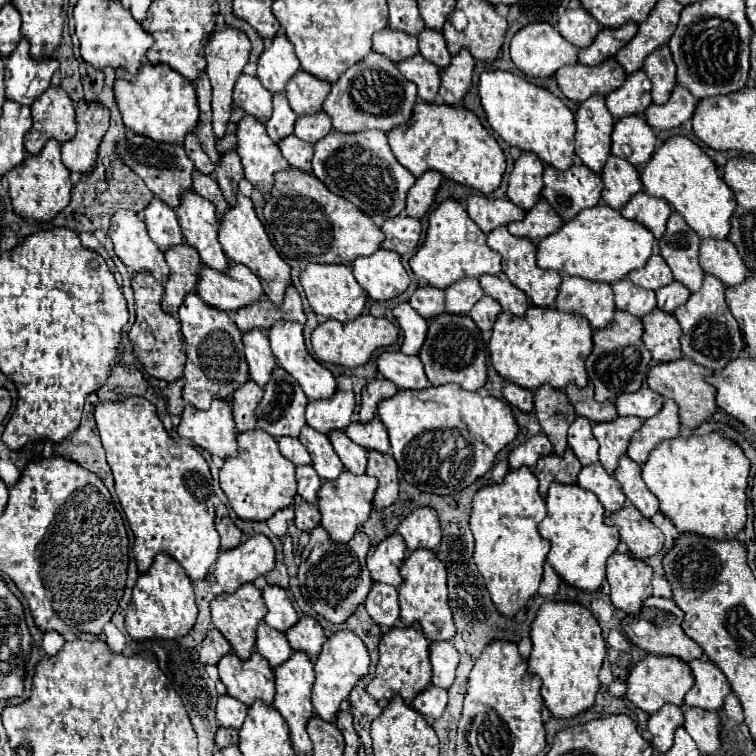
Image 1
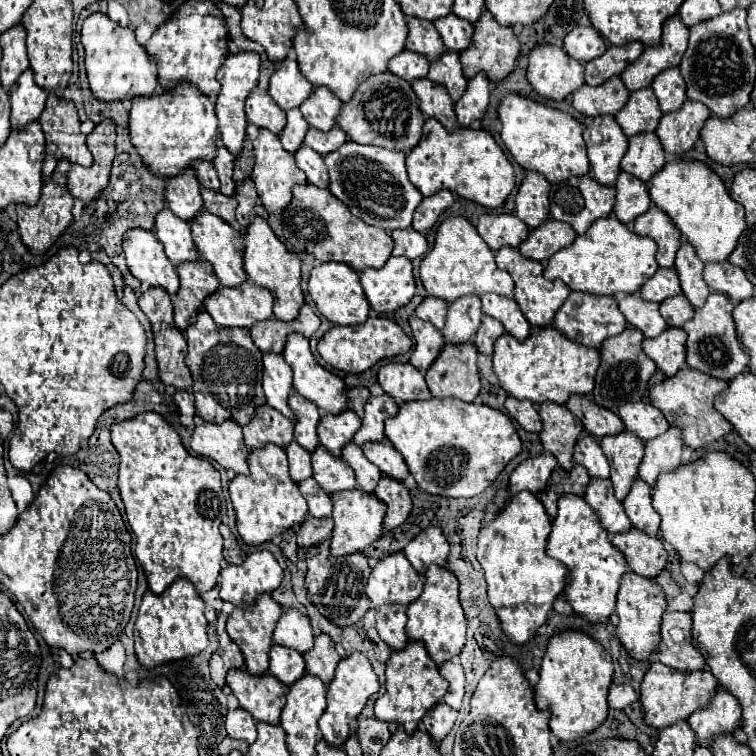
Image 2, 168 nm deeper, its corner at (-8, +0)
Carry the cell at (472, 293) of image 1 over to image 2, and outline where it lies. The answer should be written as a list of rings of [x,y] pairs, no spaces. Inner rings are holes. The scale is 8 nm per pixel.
[[[465,295],[449,305],[447,323],[443,329],[443,335],[451,343],[465,343],[481,325],[481,299],[477,295]]]

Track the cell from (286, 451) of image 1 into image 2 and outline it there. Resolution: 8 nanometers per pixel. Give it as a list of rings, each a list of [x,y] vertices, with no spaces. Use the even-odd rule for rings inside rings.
[[[291,441],[285,451],[287,451],[287,457],[289,457],[289,471],[291,471],[293,481],[299,483],[301,479],[307,479],[307,477],[313,475],[309,451],[305,451],[297,441]]]

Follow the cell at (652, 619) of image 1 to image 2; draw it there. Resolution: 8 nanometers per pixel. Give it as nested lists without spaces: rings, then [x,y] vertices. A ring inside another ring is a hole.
[[[665,611],[661,623],[661,641],[655,649],[657,659],[679,671],[697,671],[705,667],[705,657],[693,645],[691,613]]]

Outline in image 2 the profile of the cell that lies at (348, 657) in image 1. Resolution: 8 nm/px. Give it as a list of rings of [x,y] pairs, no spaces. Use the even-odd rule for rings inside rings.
[[[353,651],[351,655],[343,657],[337,665],[333,681],[327,685],[327,709],[319,719],[319,731],[323,733],[323,739],[329,745],[343,745],[349,737],[349,723],[361,713],[369,697],[379,693],[379,689],[381,689],[379,677],[371,661],[361,651]]]

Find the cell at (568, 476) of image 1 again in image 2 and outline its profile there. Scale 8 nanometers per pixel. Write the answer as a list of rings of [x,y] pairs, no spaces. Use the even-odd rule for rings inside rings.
[[[575,463],[571,471],[565,471],[565,469],[557,467],[557,469],[551,473],[549,483],[545,485],[545,491],[539,495],[539,499],[541,499],[541,503],[545,505],[549,517],[551,517],[551,519],[555,517],[557,499],[559,499],[563,493],[583,495],[587,483],[589,483],[589,473],[585,471],[583,465]]]

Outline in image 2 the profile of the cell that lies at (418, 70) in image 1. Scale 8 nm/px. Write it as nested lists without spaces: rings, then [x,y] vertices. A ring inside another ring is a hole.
[[[427,77],[413,79],[411,85],[419,97],[421,113],[425,117],[433,117],[433,119],[441,121],[447,127],[447,131],[453,131],[457,127],[457,119],[455,119],[455,111],[453,111],[453,101],[449,99],[445,87],[433,83]]]

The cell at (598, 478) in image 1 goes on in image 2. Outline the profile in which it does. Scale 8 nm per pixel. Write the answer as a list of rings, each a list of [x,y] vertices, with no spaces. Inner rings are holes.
[[[591,479],[585,491],[585,501],[589,501],[609,535],[631,529],[631,521],[625,515],[625,507],[613,493],[611,479]]]

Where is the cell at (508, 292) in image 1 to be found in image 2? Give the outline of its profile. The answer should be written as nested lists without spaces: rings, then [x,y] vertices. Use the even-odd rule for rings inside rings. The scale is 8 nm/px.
[[[485,293],[481,297],[481,303],[483,303],[483,313],[499,319],[505,325],[505,331],[511,333],[515,339],[525,339],[529,335],[531,325],[525,319],[515,299],[497,293]]]

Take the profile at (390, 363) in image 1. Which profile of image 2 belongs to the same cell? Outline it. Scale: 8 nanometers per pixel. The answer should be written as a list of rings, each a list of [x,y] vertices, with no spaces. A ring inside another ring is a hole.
[[[391,361],[379,369],[377,375],[379,385],[385,393],[389,393],[399,405],[405,401],[417,399],[431,399],[431,391],[425,383],[425,375],[413,367],[411,363],[397,363]]]

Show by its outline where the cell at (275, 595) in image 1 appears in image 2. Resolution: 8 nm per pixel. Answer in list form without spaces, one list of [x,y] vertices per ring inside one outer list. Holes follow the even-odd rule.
[[[295,607],[287,609],[275,627],[273,639],[275,643],[297,649],[299,653],[309,651],[309,647],[313,647],[313,629],[309,617]]]

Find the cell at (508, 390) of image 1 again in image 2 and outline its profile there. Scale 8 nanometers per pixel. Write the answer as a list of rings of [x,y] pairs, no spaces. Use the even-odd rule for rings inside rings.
[[[511,395],[505,401],[505,407],[509,411],[509,415],[527,431],[541,431],[541,419],[537,413],[537,407],[531,401],[521,401],[521,399],[513,399]]]

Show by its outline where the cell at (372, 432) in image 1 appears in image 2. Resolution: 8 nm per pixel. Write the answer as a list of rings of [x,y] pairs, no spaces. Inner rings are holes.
[[[387,439],[385,441],[369,441],[365,443],[363,447],[363,453],[365,457],[375,463],[383,475],[389,475],[393,479],[405,479],[409,469],[405,467],[405,459],[401,459],[401,455],[397,455],[393,443],[389,443]]]

